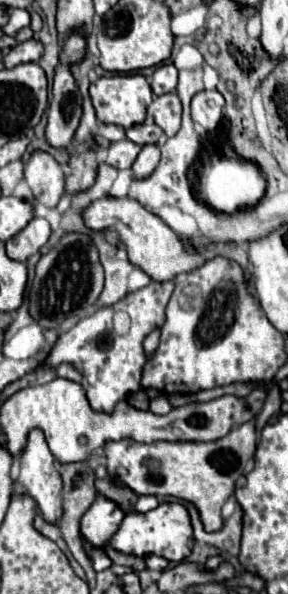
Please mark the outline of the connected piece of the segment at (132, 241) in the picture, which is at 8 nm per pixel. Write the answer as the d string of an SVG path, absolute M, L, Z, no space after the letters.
M114 197L98 199L86 209L84 219L86 219L86 225L94 231L100 231L106 227L116 229L120 235L120 241L126 245L130 263L134 263L144 273L148 273L154 281L170 281L182 273L194 271L204 261L216 257L216 255L222 255L230 261L236 261L244 269L244 273L248 275L248 255L246 255L242 245L210 247L210 245L196 245L192 241L182 241L158 215L144 209L134 199L114 199Z

